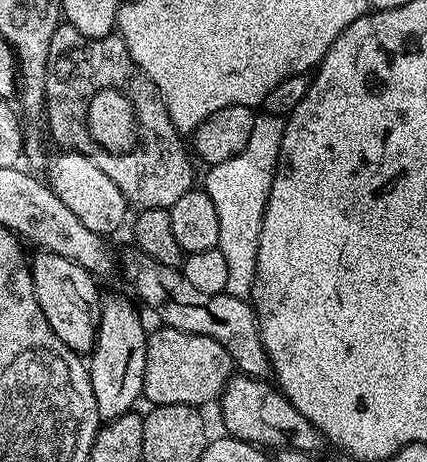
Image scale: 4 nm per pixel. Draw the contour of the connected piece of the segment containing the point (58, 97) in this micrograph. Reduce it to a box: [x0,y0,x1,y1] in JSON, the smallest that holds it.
[43,21,194,211]

